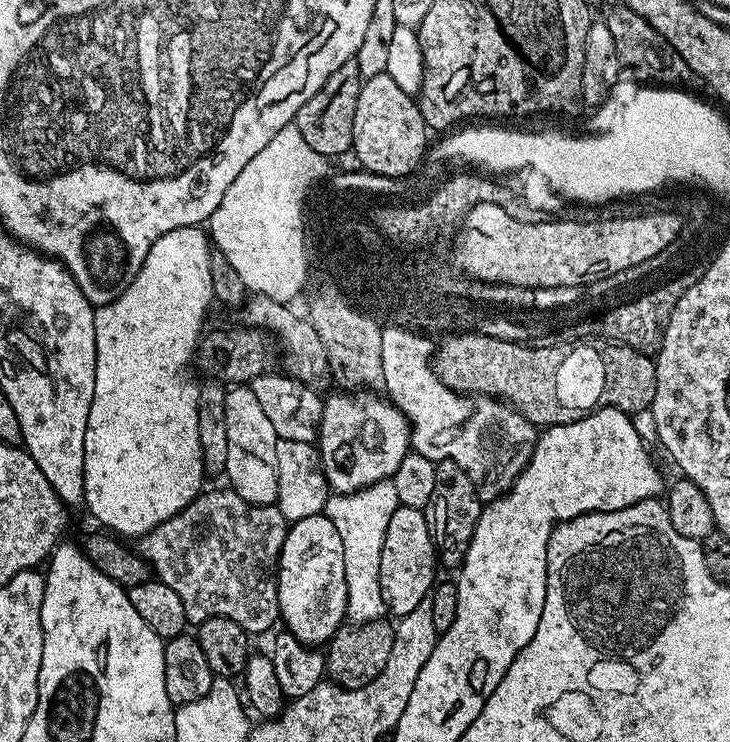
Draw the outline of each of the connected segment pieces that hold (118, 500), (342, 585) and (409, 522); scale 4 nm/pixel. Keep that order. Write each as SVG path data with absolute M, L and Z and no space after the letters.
M197 226L197 227L194 227L194 228L179 228L179 229L178 229L178 230L170 230L170 234L162 234L162 238L158 238L158 242L154 242L154 246L150 246L150 250L149 250L149 251L148 251L148 253L147 253L147 254L146 254L146 258L145 258L145 259L144 259L144 261L143 261L143 262L142 262L142 270L138 270L138 274L137 274L137 275L136 275L136 277L135 277L135 278L134 278L134 282L130 282L130 283L129 283L129 284L128 284L128 288L127 288L127 290L125 290L125 292L124 292L124 293L123 293L123 294L122 294L122 295L121 295L121 296L119 296L119 297L118 297L118 299L116 299L116 300L115 300L115 301L114 301L114 302L110 302L110 303L109 303L109 304L101 304L101 305L99 305L99 307L97 307L97 308L96 308L96 317L95 317L95 318L94 318L94 334L95 334L95 335L96 335L96 369L95 369L95 370L94 370L94 402L90 402L90 418L89 418L89 419L88 419L88 421L87 421L87 422L86 422L86 446L85 446L85 447L84 447L84 504L85 504L85 505L86 505L86 508L89 508L89 510L90 510L90 511L92 511L92 516L93 516L93 518L94 518L94 519L96 519L96 520L97 520L97 522L98 522L98 523L100 523L100 524L97 524L97 525L100 525L100 526L103 526L103 527L104 527L104 528L105 528L105 529L107 529L107 531L108 531L108 532L109 532L109 533L112 533L112 534L115 534L115 535L116 535L116 536L117 536L117 537L120 537L120 538L129 538L129 537L128 537L128 536L133 536L133 538L139 538L139 537L142 537L142 536L144 536L144 535L145 535L145 533L147 533L147 532L149 532L149 531L150 531L150 530L152 530L152 529L153 529L153 528L154 528L154 526L158 526L158 525L159 525L159 524L161 524L161 523L162 523L162 522L166 522L166 518L174 518L174 514L178 514L178 513L179 513L179 512L181 512L181 511L182 511L182 510L183 510L183 509L184 509L184 508L185 508L185 506L186 506L186 505L187 505L187 504L188 504L188 503L189 503L189 502L191 502L191 500L192 500L192 499L193 499L193 498L195 498L195 497L196 497L196 496L199 496L199 495L200 495L200 493L201 493L201 491L202 491L202 489L203 489L203 488L204 488L204 487L205 487L205 484L204 484L204 480L205 480L205 481L206 481L206 473L205 473L205 470L204 470L204 463L203 463L203 462L202 462L202 446L201 446L201 445L200 445L200 439L199 439L199 438L198 438L198 402L199 402L199 401L200 401L200 389L199 389L199 387L198 387L198 384L197 384L197 381L195 381L195 382L194 382L194 381L192 381L192 380L191 380L191 378L190 378L190 377L188 377L188 364L189 364L189 368L190 368L190 361L191 361L191 360L192 360L192 359L193 359L193 356L194 356L194 338L196 338L196 337L199 337L199 336L200 336L200 335L201 335L201 332L202 332L202 329L203 329L203 328L204 328L204 327L205 327L205 325L204 325L204 326L203 326L203 324L204 324L204 315L206 315L206 314L207 314L207 312L208 312L208 306L209 306L209 305L210 305L210 304L211 304L211 303L212 303L212 304L213 304L213 302L214 302L214 297L213 297L213 294L212 294L212 253L213 253L213 251L214 251L214 248L213 248L213 245L212 245L212 244L211 244L211 243L210 243L210 236L209 236L209 233L208 233L208 232L207 232L207 231L205 231L205 229L204 229L204 228L203 228L203 227L200 227L200 226Z
M328 516L302 518L289 527L280 551L276 583L283 627L306 645L327 645L348 615L342 534Z
M396 508L394 518L390 518L390 526L386 526L386 538L382 542L380 585L385 609L393 612L393 617L399 618L410 614L418 602L429 599L437 579L436 568L438 561L436 550L432 547L429 517L419 508Z

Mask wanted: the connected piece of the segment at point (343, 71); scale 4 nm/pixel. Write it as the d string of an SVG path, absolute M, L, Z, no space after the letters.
M354 58L342 62L342 66L338 66L338 70L330 74L330 78L326 78L322 90L318 90L318 94L314 94L314 98L310 98L310 102L306 102L306 106L298 110L294 127L302 134L304 144L310 146L310 150L317 152L321 158L339 158L345 152L351 152L354 138L354 109L358 106L361 83L358 62Z

